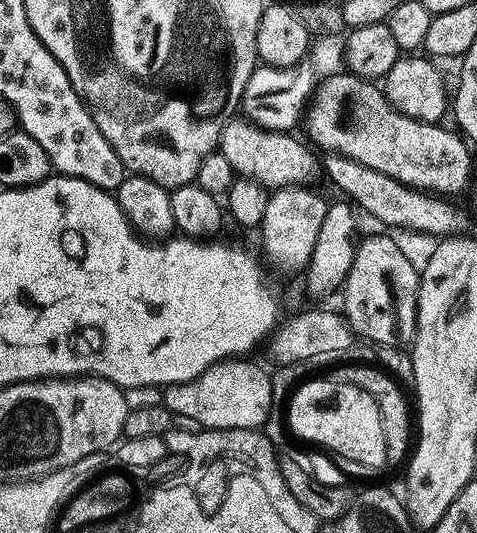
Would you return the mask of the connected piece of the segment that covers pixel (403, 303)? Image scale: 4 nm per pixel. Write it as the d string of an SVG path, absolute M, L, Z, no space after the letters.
M373 234L370 238L365 238L356 243L356 261L345 278L343 292L345 292L345 308L343 314L352 323L354 331L365 338L370 338L371 343L376 345L391 345L398 347L408 347L414 341L417 333L417 295L393 294L389 286L385 286L385 274L381 270L405 270L409 262L405 259L405 254L401 250L392 250L393 242L389 238L384 238L381 234Z

